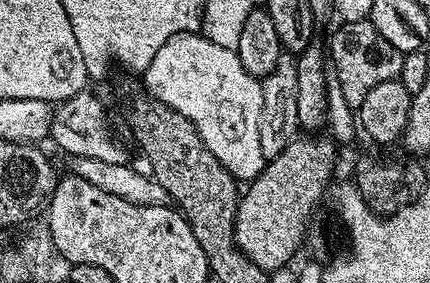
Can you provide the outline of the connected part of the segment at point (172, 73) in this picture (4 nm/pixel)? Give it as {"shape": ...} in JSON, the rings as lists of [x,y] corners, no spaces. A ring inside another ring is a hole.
{"shape":[[[199,32],[169,36],[141,78],[142,89],[173,112],[181,112],[197,128],[205,148],[240,183],[250,183],[263,171],[265,159],[259,147],[263,84],[245,72],[236,51],[213,44]]]}

